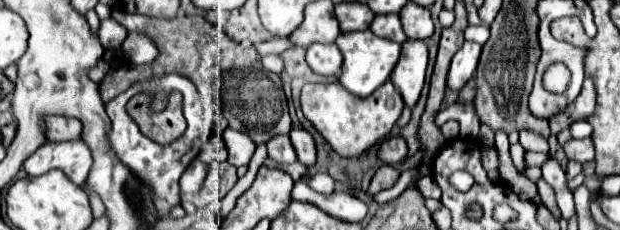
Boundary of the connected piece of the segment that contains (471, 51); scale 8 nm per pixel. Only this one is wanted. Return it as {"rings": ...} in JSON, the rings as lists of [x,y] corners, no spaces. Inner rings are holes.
{"rings":[[[475,41],[463,43],[463,47],[455,53],[455,57],[451,61],[451,69],[449,69],[449,77],[447,77],[447,85],[451,89],[461,89],[473,77],[479,55],[481,55],[479,43],[475,43]]]}

